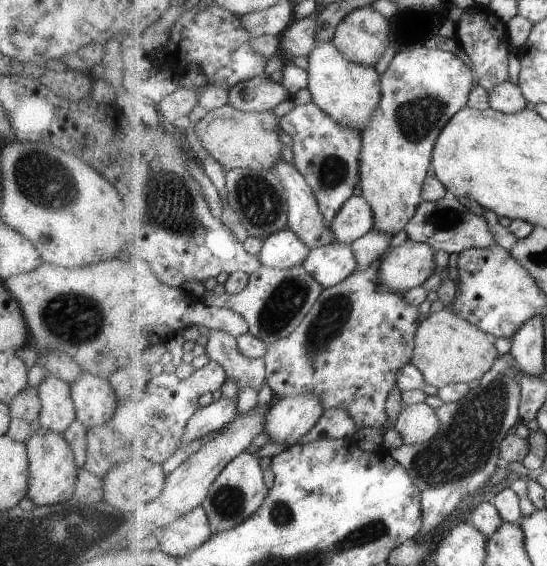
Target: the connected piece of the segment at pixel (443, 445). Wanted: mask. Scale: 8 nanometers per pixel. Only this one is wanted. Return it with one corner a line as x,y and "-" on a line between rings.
502,355
466,397
437,409
441,426
432,440
416,447
406,443
396,449
382,445
382,449
408,470
420,490
423,526
414,540
427,540
466,496
491,480
503,463
500,444
521,419
520,406
521,383
512,379
512,355

